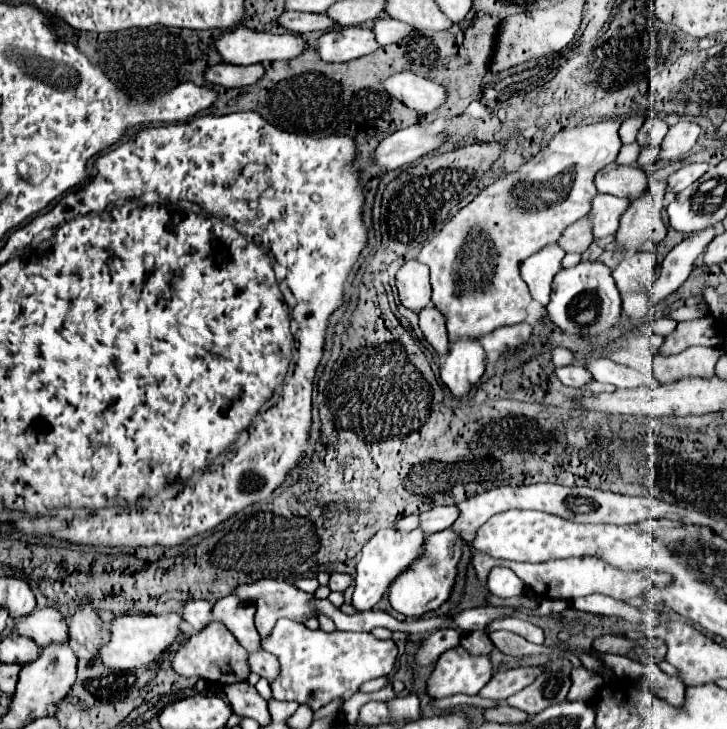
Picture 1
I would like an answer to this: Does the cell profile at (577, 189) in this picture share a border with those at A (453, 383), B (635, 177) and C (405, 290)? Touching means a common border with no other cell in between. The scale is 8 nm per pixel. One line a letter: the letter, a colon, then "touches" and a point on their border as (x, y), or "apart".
A: touches (464, 338)
B: touches (598, 171)
C: touches (428, 278)

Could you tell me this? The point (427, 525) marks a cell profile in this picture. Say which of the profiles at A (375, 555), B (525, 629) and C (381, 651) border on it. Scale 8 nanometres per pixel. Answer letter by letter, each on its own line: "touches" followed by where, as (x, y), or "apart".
A: touches (423, 530)
B: apart
C: apart

